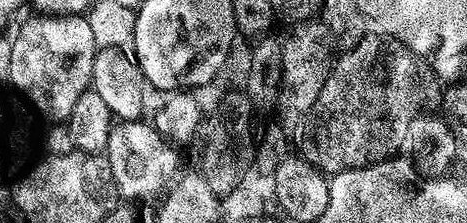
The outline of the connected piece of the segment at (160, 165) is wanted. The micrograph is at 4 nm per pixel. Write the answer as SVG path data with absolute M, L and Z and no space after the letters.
M120 120L112 124L103 152L116 194L127 201L155 194L177 169L177 157L157 128L142 120Z

